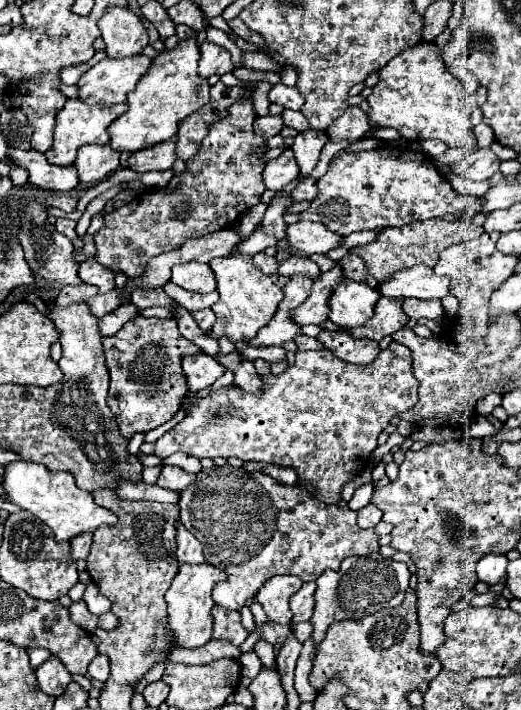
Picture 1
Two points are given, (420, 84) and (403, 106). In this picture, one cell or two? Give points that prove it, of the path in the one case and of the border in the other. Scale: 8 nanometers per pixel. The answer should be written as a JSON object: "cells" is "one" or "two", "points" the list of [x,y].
{"cells":"one","points":[[416,96],[414,109]]}

